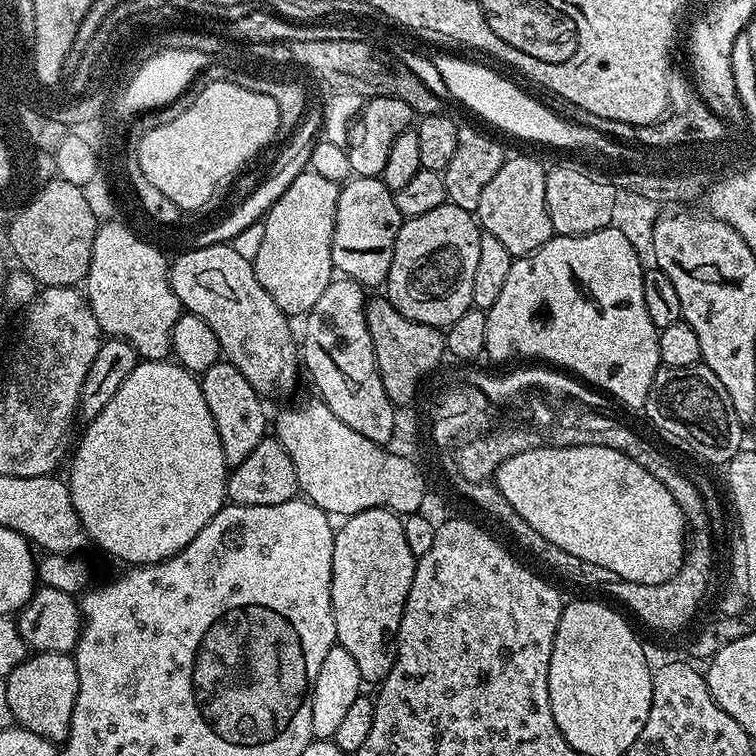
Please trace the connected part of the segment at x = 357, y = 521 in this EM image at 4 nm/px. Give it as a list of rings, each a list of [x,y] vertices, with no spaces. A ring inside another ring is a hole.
[[[368,508],[347,517],[334,542],[332,609],[336,643],[354,657],[365,685],[383,682],[396,661],[396,635],[418,559],[406,543],[403,519],[387,508]]]

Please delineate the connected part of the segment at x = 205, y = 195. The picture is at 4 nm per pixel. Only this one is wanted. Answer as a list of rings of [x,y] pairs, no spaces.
[[[216,81],[187,111],[146,133],[138,146],[138,161],[146,178],[185,213],[204,208],[223,184],[228,184],[281,131],[279,102],[234,82]]]

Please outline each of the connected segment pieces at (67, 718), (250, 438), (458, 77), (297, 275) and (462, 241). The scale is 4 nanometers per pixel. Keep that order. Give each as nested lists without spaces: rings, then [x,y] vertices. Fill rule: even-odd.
[[[38,652],[29,655],[28,659],[18,666],[14,666],[12,673],[6,677],[6,698],[10,701],[13,721],[19,727],[53,742],[63,742],[68,739],[68,727],[72,721],[72,711],[77,694],[78,666],[76,657],[67,652]]]
[[[227,362],[210,366],[199,377],[200,389],[206,398],[206,406],[210,406],[210,414],[214,418],[214,426],[218,430],[218,438],[222,438],[222,454],[230,466],[245,461],[254,451],[258,442],[266,439],[264,432],[264,404],[260,393],[246,382],[246,378],[239,370]]]
[[[440,52],[444,54],[435,55],[433,59],[438,73],[443,78],[449,90],[450,98],[458,100],[478,117],[488,122],[490,125],[520,139],[532,140],[536,144],[548,144],[552,148],[564,151],[567,146],[594,146],[606,150],[606,152],[616,152],[608,144],[607,136],[604,140],[600,138],[600,131],[590,130],[589,127],[580,126],[563,119],[552,108],[546,107],[544,103],[538,102],[535,95],[524,92],[516,83],[498,74],[496,71],[472,60],[466,60],[458,56],[452,56],[450,52]]]
[[[302,171],[262,221],[262,246],[251,260],[252,269],[258,282],[262,282],[262,290],[289,318],[307,317],[314,302],[333,282],[332,239],[340,189],[341,185],[322,178],[322,174]]]
[[[453,204],[438,206],[438,210],[429,210],[427,214],[405,219],[400,225],[400,233],[394,246],[394,258],[386,281],[386,298],[406,318],[419,324],[425,324],[437,330],[446,330],[466,310],[472,307],[474,290],[474,270],[478,263],[478,242],[482,229],[477,217]]]

